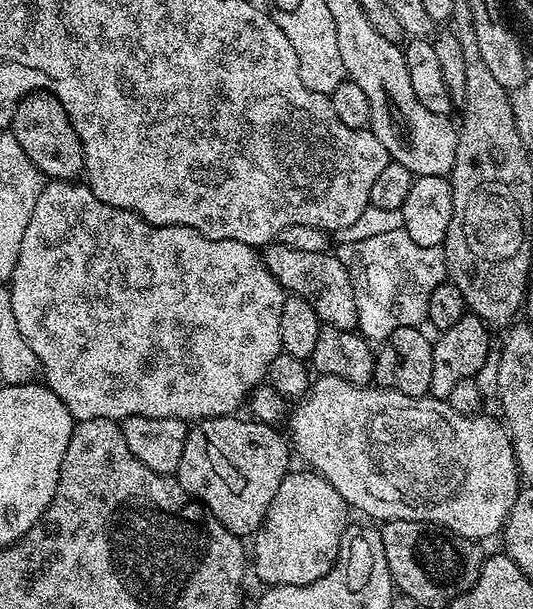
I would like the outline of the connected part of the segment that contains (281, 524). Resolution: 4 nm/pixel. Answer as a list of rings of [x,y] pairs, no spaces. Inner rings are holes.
[[[312,470],[304,471],[290,471],[283,482],[279,482],[279,491],[275,498],[271,498],[271,506],[267,506],[267,514],[252,537],[251,568],[259,574],[262,585],[307,586],[323,578],[323,574],[327,574],[327,570],[331,570],[331,566],[337,561],[339,542],[350,523],[351,509],[324,476],[318,476]]]

